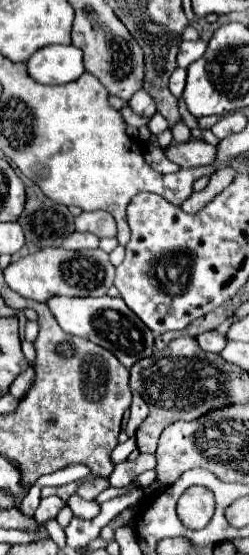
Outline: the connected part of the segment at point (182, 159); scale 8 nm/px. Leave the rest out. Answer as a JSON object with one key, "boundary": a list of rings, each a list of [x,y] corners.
{"boundary":[[[191,139],[189,143],[183,145],[171,145],[165,149],[165,155],[177,163],[183,169],[189,167],[201,167],[201,165],[213,165],[217,157],[217,147],[203,141],[203,139]]]}

